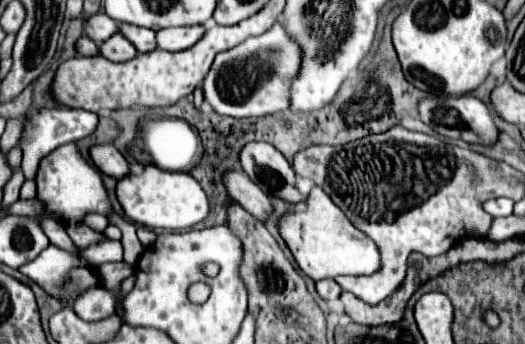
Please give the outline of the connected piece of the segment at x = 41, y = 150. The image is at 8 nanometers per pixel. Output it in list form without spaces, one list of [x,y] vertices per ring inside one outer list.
[[[70,107],[38,109],[38,113],[30,113],[28,117],[30,117],[30,121],[26,125],[24,139],[22,139],[24,161],[21,164],[26,179],[35,178],[39,163],[42,161],[42,157],[46,157],[46,153],[54,151],[60,145],[80,141],[80,139],[92,135],[96,131],[96,127],[98,127],[98,115],[96,113],[88,113],[88,111],[82,111],[82,109],[70,109]]]

